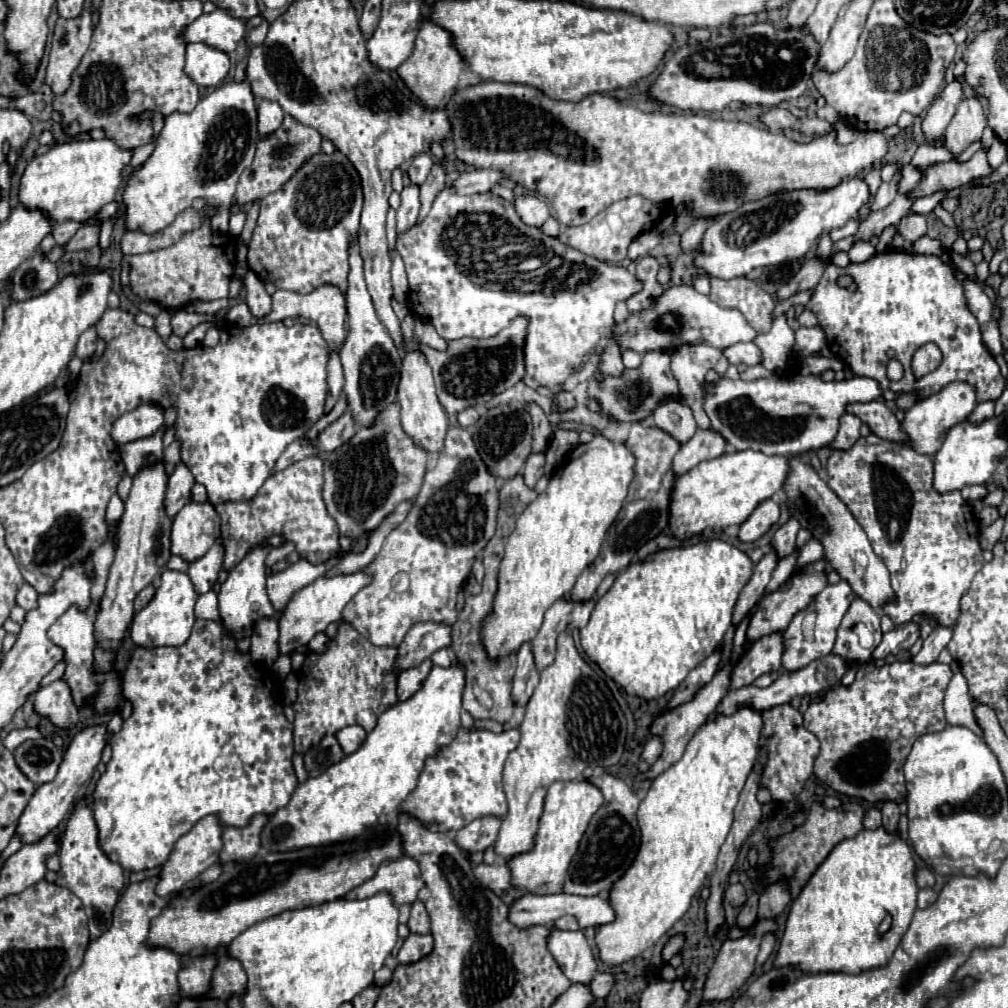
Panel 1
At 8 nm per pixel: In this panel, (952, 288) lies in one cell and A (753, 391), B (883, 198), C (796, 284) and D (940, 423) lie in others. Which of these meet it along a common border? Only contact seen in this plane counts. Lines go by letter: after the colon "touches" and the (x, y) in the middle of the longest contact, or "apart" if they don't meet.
A: touches (870, 377)
B: apart
C: touches (822, 275)
D: touches (949, 383)

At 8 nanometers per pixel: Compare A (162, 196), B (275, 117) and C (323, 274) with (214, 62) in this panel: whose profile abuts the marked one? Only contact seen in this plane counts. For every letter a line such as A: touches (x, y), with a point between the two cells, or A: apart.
A: touches (214, 86)
B: apart
C: apart

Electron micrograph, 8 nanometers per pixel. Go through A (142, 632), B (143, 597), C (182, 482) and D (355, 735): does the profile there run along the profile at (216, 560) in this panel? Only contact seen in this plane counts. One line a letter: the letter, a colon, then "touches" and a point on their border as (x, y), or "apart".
A: touches (192, 581)
B: apart
C: apart
D: apart

